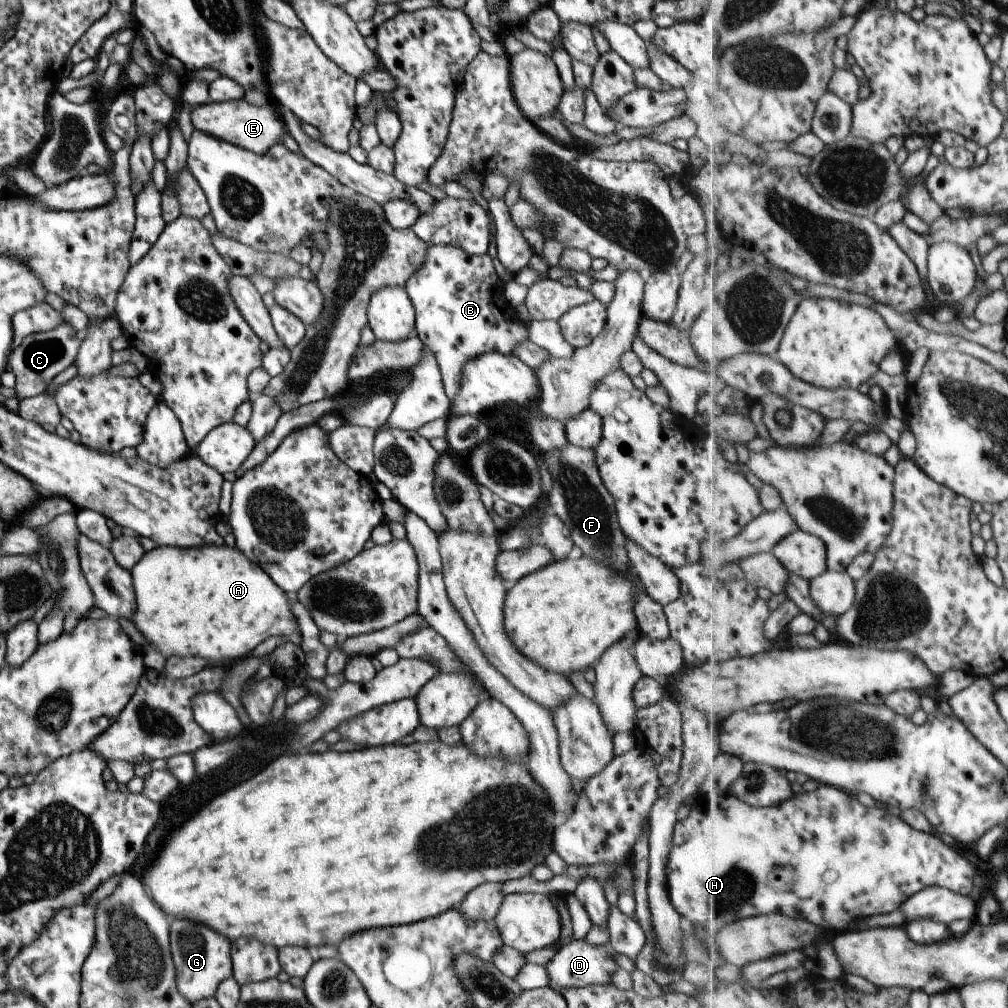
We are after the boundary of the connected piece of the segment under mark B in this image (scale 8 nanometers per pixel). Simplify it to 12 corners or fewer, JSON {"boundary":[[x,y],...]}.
{"boundary":[[429,245],[406,282],[450,400],[530,340],[488,253]]}

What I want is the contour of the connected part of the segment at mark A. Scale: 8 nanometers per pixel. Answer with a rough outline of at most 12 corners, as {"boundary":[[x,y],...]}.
{"boundary":[[238,547],[132,567],[148,644],[210,663],[302,642],[295,597]]}

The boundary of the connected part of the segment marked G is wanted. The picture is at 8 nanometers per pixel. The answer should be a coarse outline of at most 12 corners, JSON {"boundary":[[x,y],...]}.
{"boundary":[[170,921],[178,992],[214,998],[233,976],[231,940]]}

